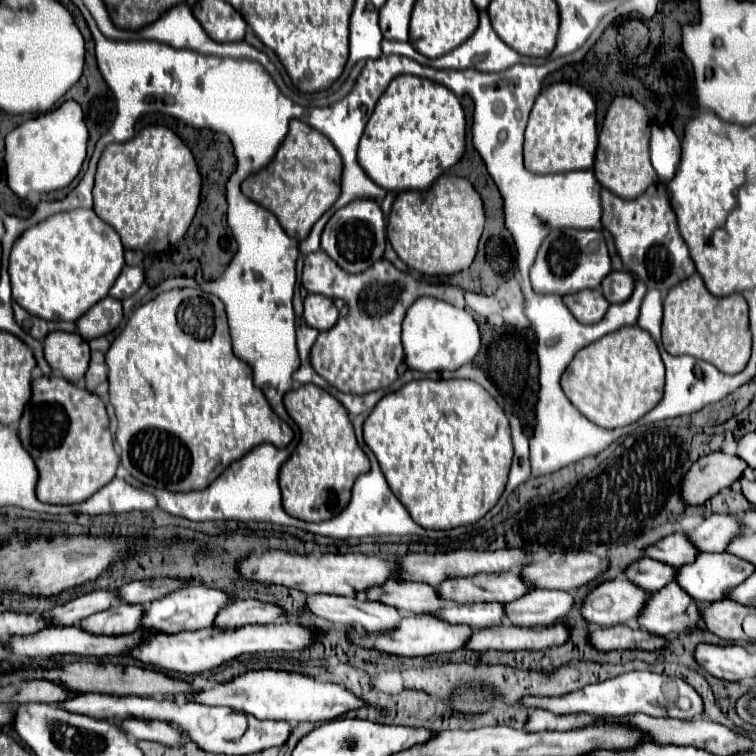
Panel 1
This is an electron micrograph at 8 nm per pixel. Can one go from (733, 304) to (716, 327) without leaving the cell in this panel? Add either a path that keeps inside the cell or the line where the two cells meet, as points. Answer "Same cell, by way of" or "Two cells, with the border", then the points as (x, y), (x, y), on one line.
Same cell, by way of (730, 318)

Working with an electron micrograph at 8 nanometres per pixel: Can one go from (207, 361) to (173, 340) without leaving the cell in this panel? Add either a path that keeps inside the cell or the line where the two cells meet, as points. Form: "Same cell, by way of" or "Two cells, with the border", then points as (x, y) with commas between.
Same cell, by way of (199, 345)

